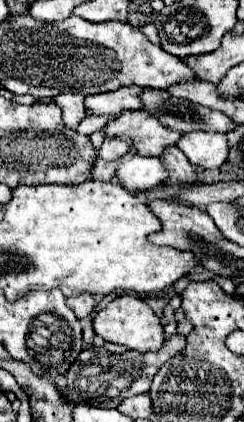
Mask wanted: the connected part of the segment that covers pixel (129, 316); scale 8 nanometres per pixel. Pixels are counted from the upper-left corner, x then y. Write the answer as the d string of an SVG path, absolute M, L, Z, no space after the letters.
M119 295L107 307L95 313L93 331L109 343L125 345L135 351L157 351L163 345L163 325L161 319L151 311L147 301L137 295Z

